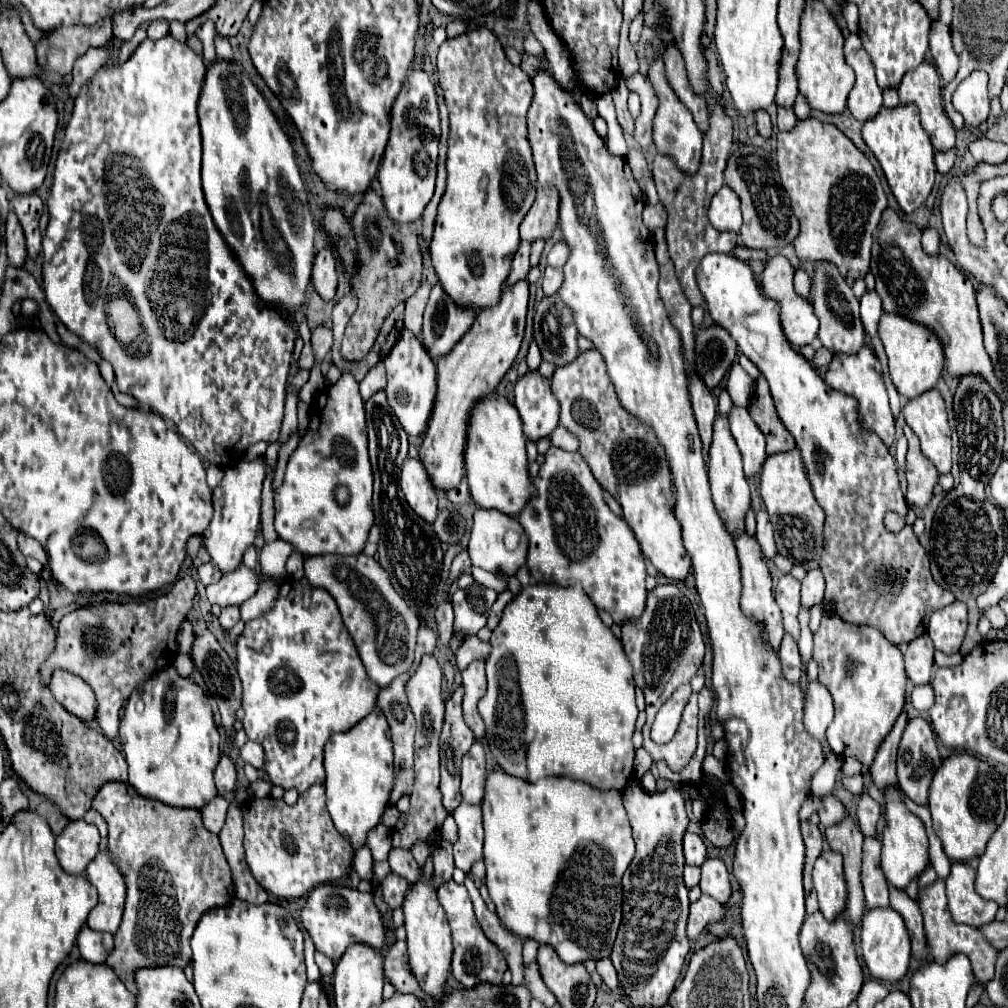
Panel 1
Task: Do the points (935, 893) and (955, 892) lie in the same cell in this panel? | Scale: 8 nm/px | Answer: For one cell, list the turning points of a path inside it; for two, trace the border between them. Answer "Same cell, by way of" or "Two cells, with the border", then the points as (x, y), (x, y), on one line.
Two cells, with the border (945, 879), (947, 905), (952, 920), (956, 924), (965, 924), (971, 926), (972, 928), (980, 929)

